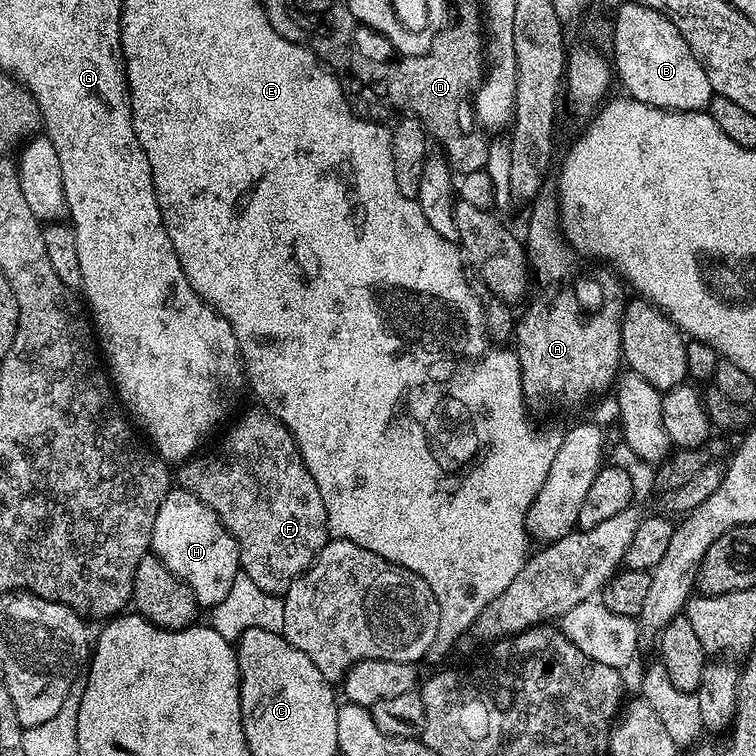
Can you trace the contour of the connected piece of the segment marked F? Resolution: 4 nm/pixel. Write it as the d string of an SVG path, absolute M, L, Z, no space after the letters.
M267 410L248 412L228 433L213 452L205 451L179 465L179 487L193 492L218 514L226 530L236 540L240 567L262 590L283 594L296 579L316 561L316 555L330 539L328 515L318 494L318 486L306 470L290 430Z

